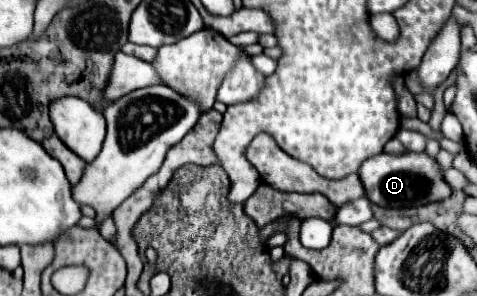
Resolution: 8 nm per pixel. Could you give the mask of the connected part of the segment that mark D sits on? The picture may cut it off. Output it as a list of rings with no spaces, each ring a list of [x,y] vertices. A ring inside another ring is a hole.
[[[406,151],[402,155],[380,153],[372,159],[366,159],[358,171],[364,181],[364,189],[368,199],[380,207],[418,207],[436,201],[444,201],[452,195],[450,185],[442,175],[442,167],[428,153],[412,153]]]

